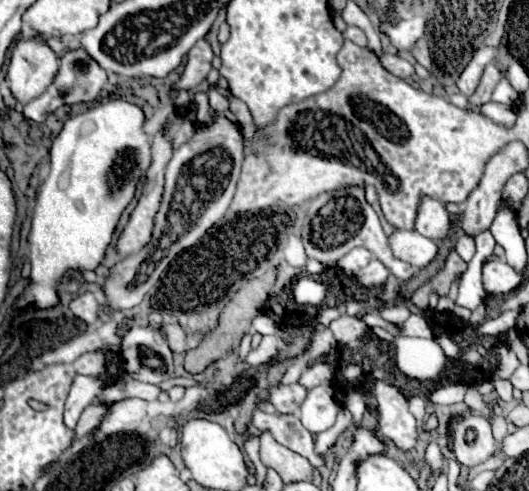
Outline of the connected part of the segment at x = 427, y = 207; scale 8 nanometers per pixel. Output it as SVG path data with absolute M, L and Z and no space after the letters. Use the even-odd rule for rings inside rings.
M421 198L421 204L417 208L417 220L415 220L415 230L435 242L441 242L451 226L451 216L445 210L445 206L439 200Z

